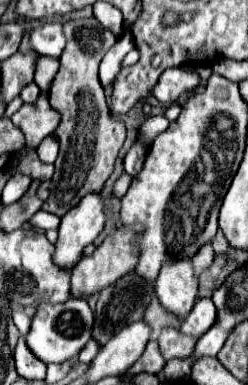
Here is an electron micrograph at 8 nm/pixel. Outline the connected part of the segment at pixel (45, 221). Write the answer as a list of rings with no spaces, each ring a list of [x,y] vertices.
[[[39,210],[39,212],[31,218],[31,224],[35,224],[39,230],[49,230],[49,228],[57,228],[57,226],[59,226],[59,218],[53,216],[51,212]]]

